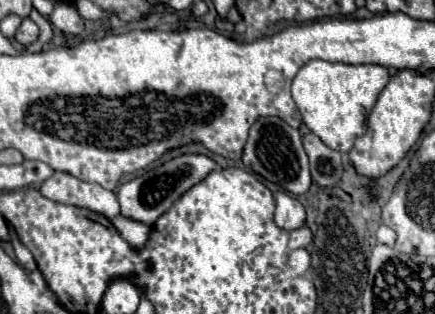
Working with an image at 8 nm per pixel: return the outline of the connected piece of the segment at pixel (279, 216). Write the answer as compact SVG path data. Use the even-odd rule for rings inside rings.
M279 191L275 195L277 201L277 209L275 209L275 223L285 229L285 231L293 231L305 225L305 207L291 197L285 191Z

